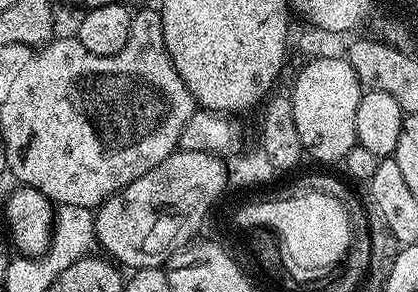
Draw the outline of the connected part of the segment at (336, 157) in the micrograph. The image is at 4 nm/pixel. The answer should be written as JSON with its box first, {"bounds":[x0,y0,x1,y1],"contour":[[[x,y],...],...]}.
{"bounds":[290,56,364,162],"contour":[[[311,56],[311,61],[298,73],[294,81],[294,93],[290,97],[292,111],[296,115],[296,131],[300,131],[300,143],[307,154],[310,153],[318,161],[345,162],[348,151],[358,144],[356,139],[356,106],[364,92],[356,71],[352,71],[346,58],[328,59]]]}

